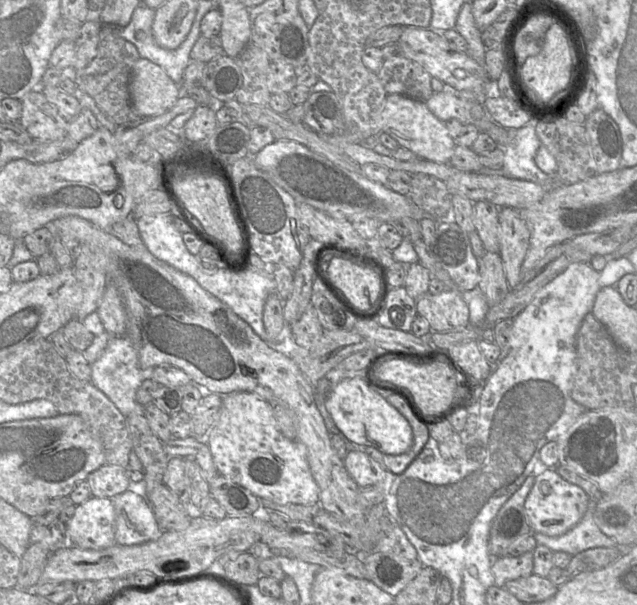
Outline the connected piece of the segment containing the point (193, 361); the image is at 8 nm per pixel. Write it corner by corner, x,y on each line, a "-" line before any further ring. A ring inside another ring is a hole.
77,216
57,219
49,226
58,237
71,235
80,244
88,245
101,259
108,282
117,287
122,297
126,312
125,335
130,338
137,351
141,369
151,371
159,365
173,365
186,372
194,384
204,385
212,393
228,395
249,392
266,401
284,402
296,416
297,440
306,447
310,469
320,489
320,504
340,519
363,519
366,510
374,505
361,503
361,488
332,447
330,432
315,402
314,386
290,356
269,346
230,307
203,289
192,277
154,257
143,243
136,220
132,217
107,228
100,228

